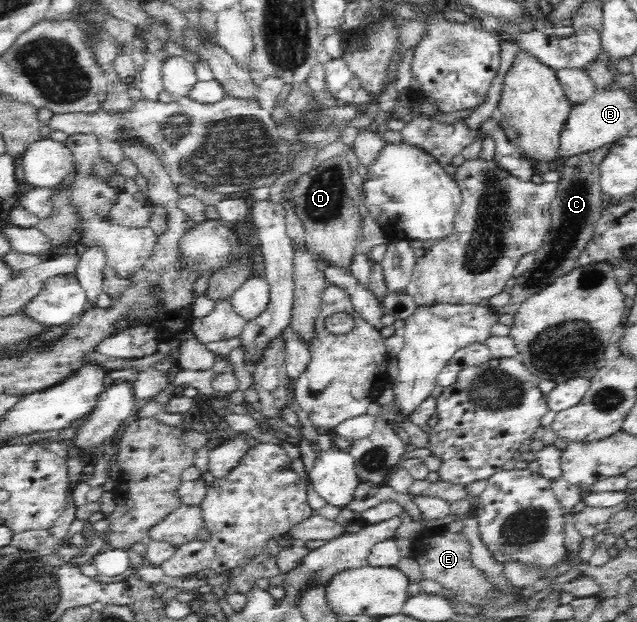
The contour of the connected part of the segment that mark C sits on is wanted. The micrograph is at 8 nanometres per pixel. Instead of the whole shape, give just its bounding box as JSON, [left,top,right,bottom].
[497,141,617,314]

